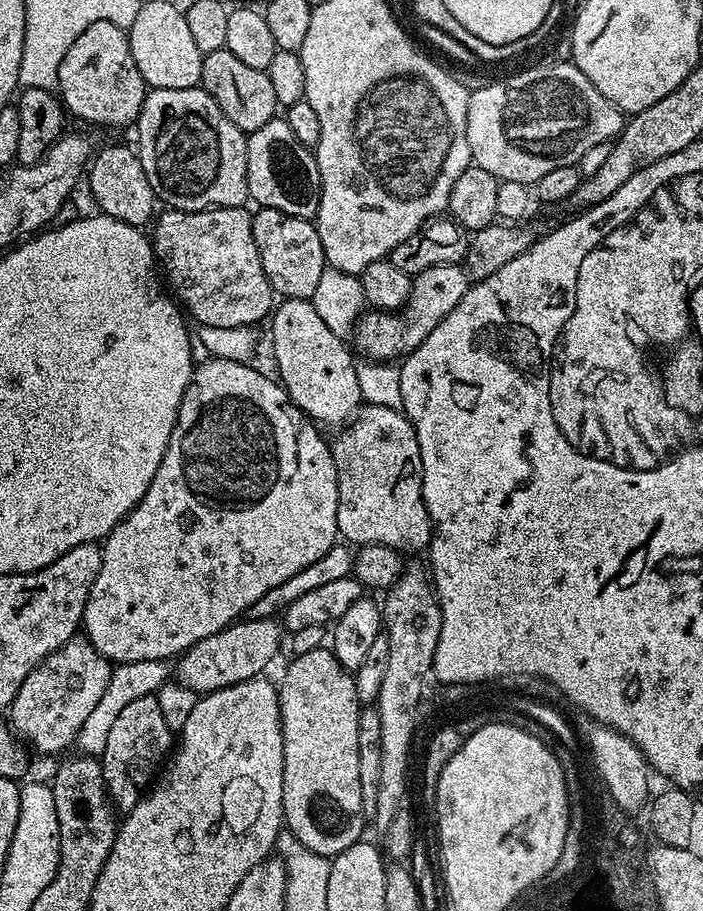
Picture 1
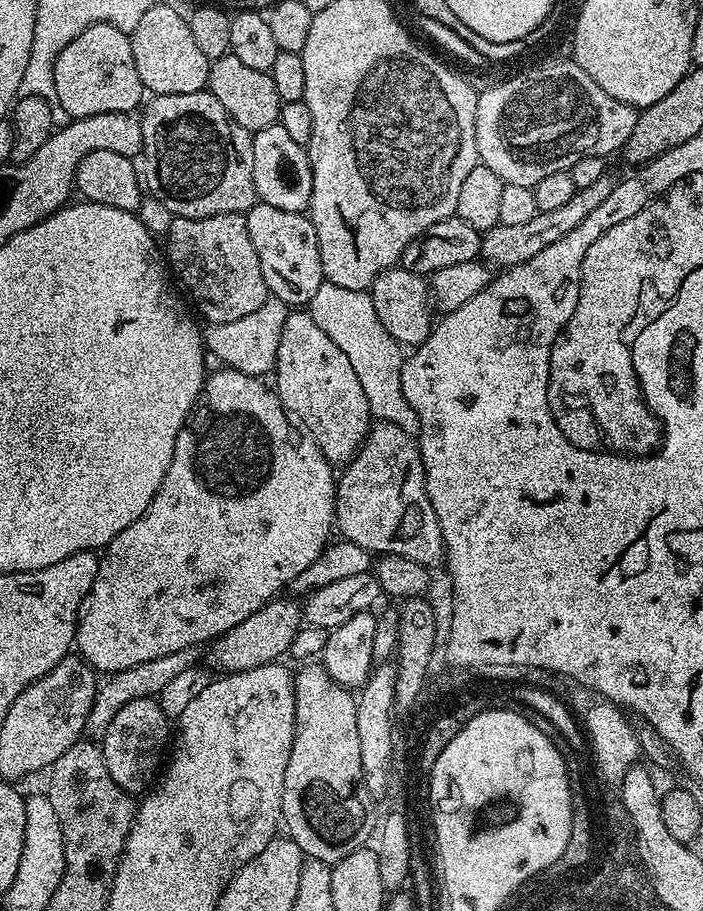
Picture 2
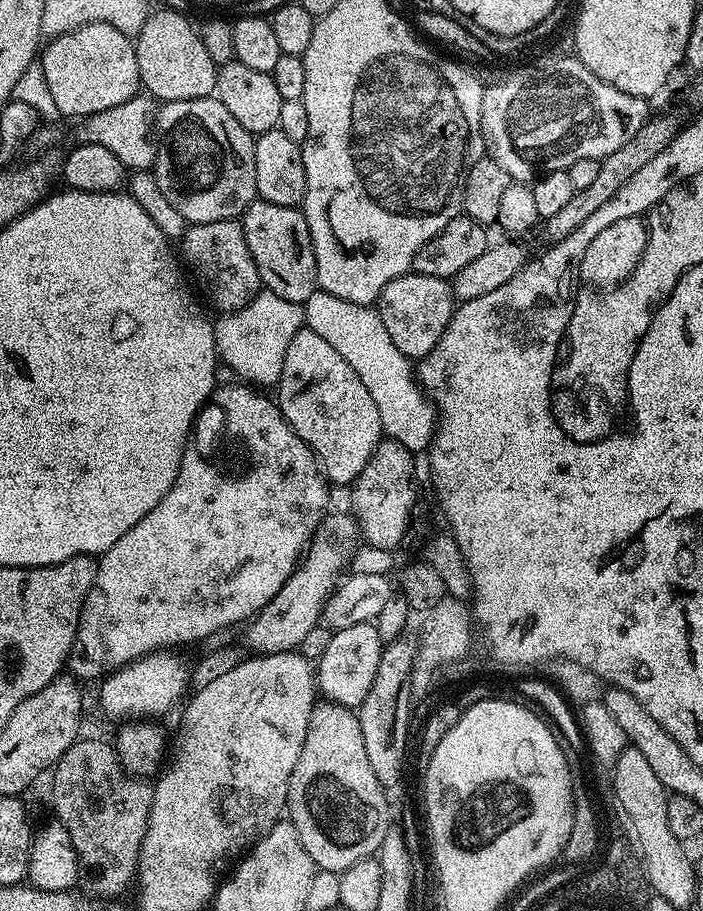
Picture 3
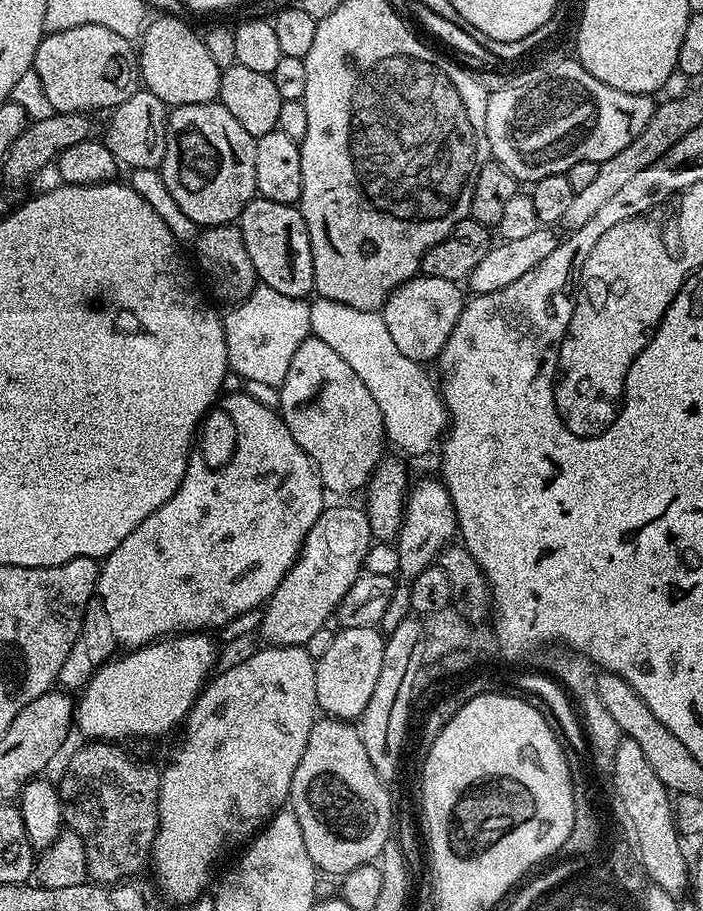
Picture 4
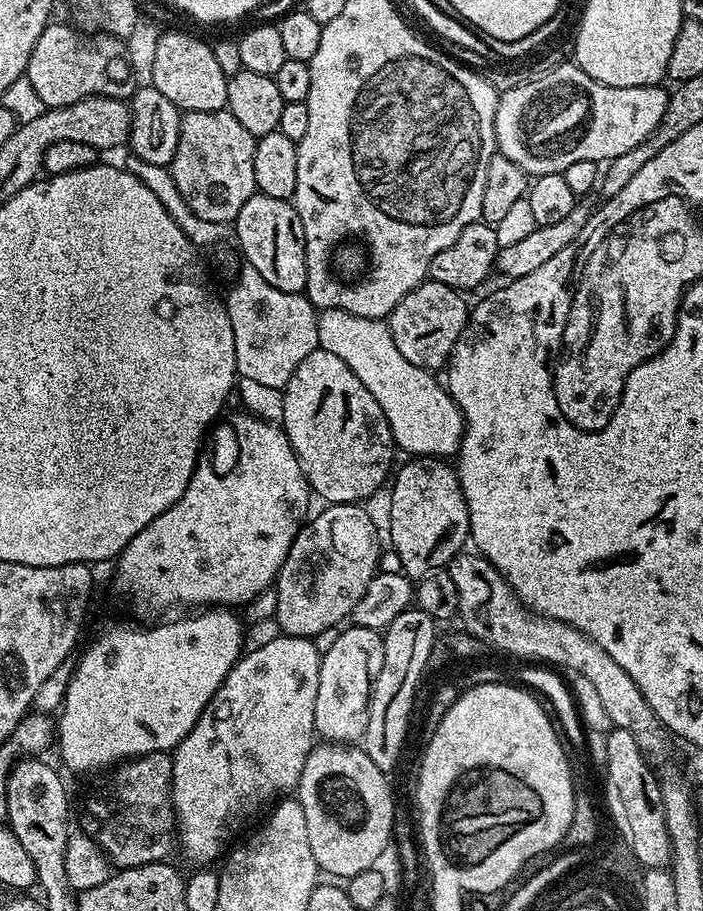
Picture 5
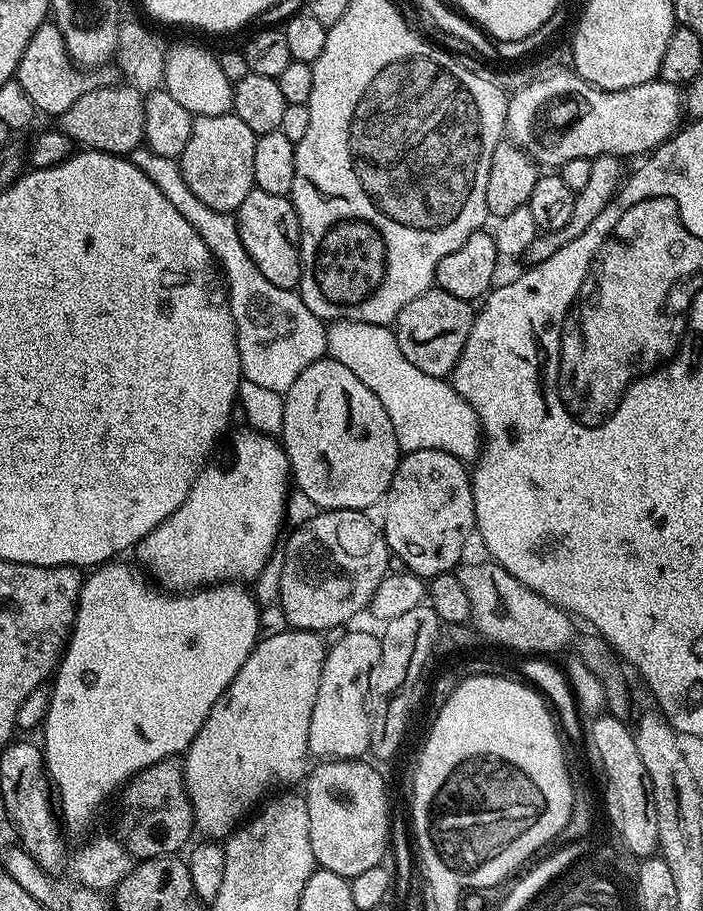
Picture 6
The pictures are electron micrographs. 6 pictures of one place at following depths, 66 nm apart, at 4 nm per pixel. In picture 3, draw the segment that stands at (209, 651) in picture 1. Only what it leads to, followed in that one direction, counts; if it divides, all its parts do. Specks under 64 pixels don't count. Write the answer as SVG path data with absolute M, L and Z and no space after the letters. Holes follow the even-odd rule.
M347 511L334 512L325 515L320 521L312 535L312 543L306 549L306 555L292 573L292 577L282 586L282 590L278 590L278 594L270 598L267 606L247 621L246 640L248 636L248 644L253 653L269 656L295 652L301 647L299 644L311 634L312 627L321 623L324 603L328 601L328 596L338 580L336 571L345 567L358 544L355 519Z

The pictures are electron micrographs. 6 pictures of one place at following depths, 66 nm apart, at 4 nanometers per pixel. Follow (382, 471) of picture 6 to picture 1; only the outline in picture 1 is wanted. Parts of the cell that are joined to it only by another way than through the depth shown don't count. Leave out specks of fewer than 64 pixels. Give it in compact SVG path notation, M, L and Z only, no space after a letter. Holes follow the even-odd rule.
M281 299L270 316L272 322L272 356L280 371L279 383L301 412L317 425L344 424L357 415L361 407L357 361L344 349L345 341L322 322L311 300Z

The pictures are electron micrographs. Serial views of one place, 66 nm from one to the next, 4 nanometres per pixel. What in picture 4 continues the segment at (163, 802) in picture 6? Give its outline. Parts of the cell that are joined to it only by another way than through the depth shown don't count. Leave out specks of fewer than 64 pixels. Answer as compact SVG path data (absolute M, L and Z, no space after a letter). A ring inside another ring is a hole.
M84 742L80 749L73 754L68 760L68 769L64 772L64 777L58 780L60 789L60 802L64 805L64 824L67 831L78 834L78 838L82 838L82 846L86 850L86 864L88 866L89 877L95 883L102 885L119 884L125 878L132 878L140 867L147 865L150 860L152 843L156 837L156 827L160 825L160 815L158 814L158 798L160 797L160 778L161 773L155 772L148 764L139 764L136 760L131 760L126 753L123 752L123 747L117 746L112 742Z

